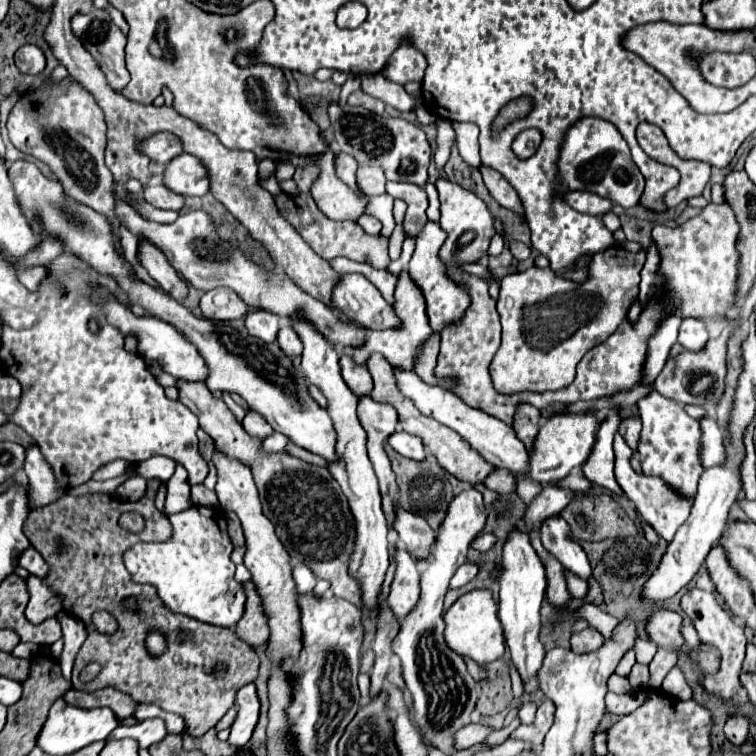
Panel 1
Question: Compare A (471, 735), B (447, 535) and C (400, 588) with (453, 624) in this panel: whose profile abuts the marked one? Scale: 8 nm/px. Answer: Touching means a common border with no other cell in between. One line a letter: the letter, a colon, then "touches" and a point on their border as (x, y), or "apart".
A: apart
B: touches (445, 639)
C: apart

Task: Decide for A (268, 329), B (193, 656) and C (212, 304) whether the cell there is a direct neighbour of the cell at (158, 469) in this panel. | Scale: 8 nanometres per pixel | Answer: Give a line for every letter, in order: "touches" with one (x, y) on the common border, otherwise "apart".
A: apart
B: touches (156, 478)
C: apart

